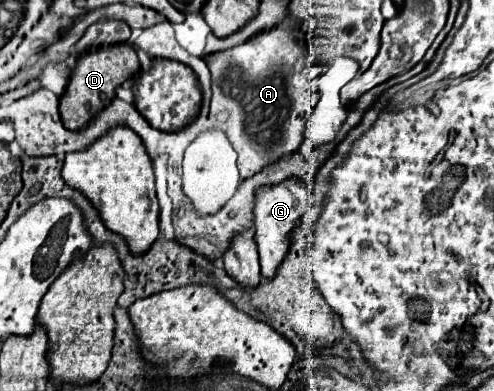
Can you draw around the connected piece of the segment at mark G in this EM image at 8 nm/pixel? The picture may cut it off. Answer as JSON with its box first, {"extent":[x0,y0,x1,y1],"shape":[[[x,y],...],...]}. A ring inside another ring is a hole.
{"extent":[255,180,307,280],"shape":[[[287,180],[279,186],[271,188],[259,188],[255,198],[255,242],[261,262],[261,276],[271,280],[275,276],[275,268],[285,260],[289,246],[291,246],[291,232],[303,222],[305,210],[307,210],[307,188],[301,180]]]}

